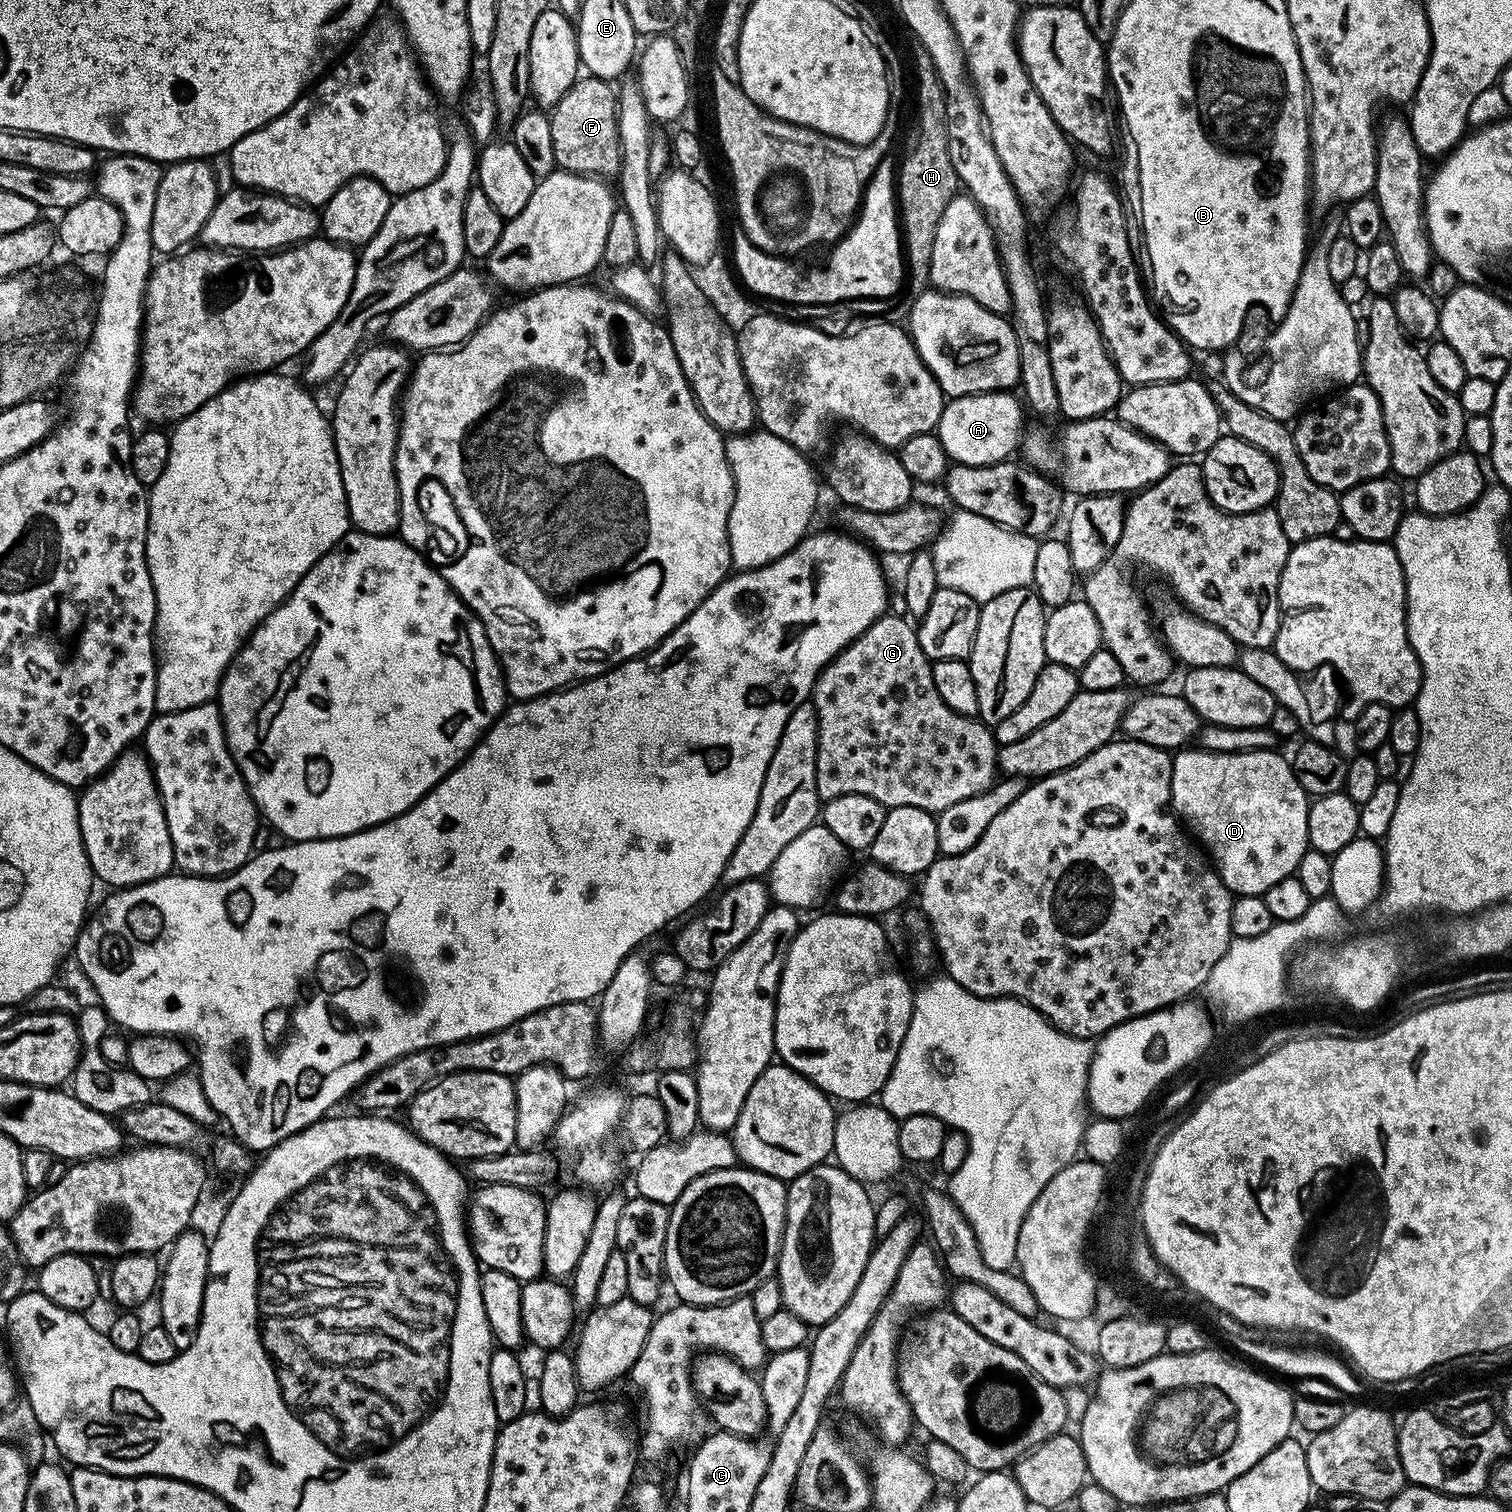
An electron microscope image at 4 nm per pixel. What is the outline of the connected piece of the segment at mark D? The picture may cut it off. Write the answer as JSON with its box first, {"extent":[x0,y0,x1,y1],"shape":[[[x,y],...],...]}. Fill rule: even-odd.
{"extent":[1172,750,1309,896],"shape":[[[1180,750],[1172,756],[1173,813],[1186,821],[1187,831],[1206,849],[1221,882],[1229,892],[1236,896],[1263,896],[1270,886],[1274,886],[1274,882],[1282,882],[1282,878],[1293,875],[1304,853],[1309,851],[1308,793],[1302,790],[1298,778],[1292,772],[1291,763],[1285,757],[1283,760],[1279,751],[1188,751]]]}

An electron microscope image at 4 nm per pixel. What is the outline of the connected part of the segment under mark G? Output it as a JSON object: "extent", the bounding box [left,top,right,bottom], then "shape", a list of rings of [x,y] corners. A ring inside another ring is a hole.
{"extent":[816,615,998,814],"shape":[[[903,615],[880,616],[857,640],[847,644],[816,679],[816,792],[821,801],[858,794],[874,798],[885,809],[914,806],[938,814],[946,806],[954,806],[954,802],[982,794],[997,779],[998,745],[993,729],[979,719],[950,710],[942,702],[938,686],[934,686],[932,664],[922,654],[922,646],[918,646],[915,627],[907,622]]]}

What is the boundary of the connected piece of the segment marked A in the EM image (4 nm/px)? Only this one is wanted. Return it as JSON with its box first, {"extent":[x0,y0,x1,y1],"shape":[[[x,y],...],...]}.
{"extent":[934,390,1025,466],"shape":[[[1008,390],[977,392],[974,396],[953,396],[945,403],[934,434],[942,442],[942,450],[946,450],[949,461],[966,466],[986,466],[1007,461],[1015,448],[1017,451],[1022,440],[1020,423],[1024,420],[1025,409],[1012,395]]]}

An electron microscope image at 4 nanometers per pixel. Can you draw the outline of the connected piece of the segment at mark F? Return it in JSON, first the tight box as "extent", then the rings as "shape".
{"extent":[550,74,620,178],"shape":[[[591,74],[581,75],[562,94],[555,108],[550,112],[550,135],[554,138],[554,158],[557,169],[566,172],[578,172],[583,176],[616,178],[620,175],[620,139],[618,138],[618,92],[609,81],[599,80]]]}

